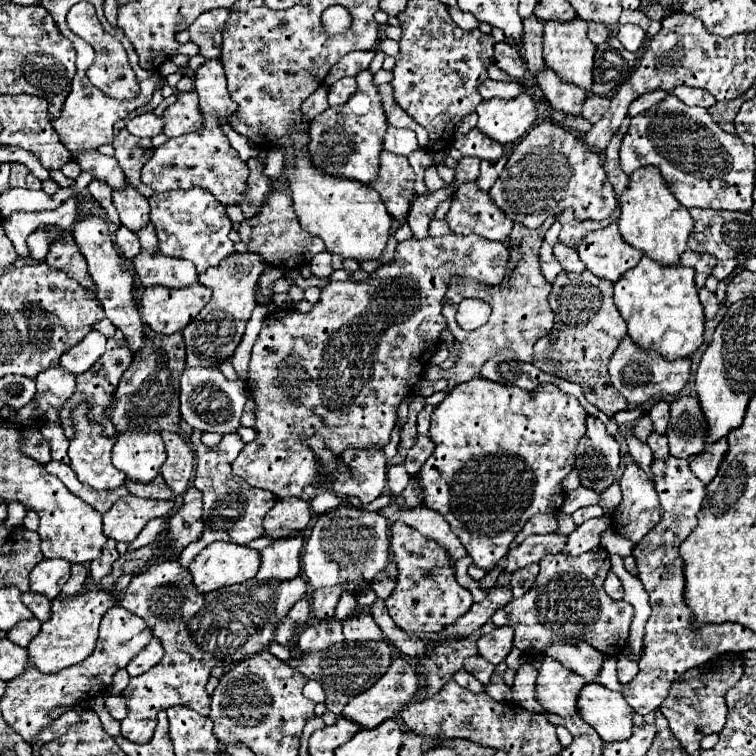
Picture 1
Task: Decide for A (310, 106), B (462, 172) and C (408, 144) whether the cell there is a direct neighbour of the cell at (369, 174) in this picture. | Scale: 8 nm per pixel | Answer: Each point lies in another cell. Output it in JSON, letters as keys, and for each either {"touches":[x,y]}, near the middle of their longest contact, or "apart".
{"A":{"touches":[319,114]},"B":"apart","C":{"touches":[383,138]}}

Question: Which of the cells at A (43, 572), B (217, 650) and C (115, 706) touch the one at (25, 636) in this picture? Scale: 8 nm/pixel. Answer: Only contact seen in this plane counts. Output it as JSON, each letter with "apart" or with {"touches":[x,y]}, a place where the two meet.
{"A":"apart","B":"apart","C":"apart"}

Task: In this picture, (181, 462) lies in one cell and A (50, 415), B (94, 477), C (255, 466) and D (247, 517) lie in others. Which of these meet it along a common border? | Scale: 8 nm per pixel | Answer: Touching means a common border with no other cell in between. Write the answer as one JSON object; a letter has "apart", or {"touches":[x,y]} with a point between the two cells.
{"A":"apart","B":"apart","C":"apart","D":{"touches":[195,459]}}

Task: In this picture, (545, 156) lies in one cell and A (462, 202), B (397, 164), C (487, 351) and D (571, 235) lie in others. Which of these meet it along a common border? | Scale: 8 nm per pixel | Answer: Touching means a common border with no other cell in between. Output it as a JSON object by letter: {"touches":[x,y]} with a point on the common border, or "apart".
{"A":{"touches":[499,208]},"B":"apart","C":{"touches":[539,226]},"D":{"touches":[583,220]}}

